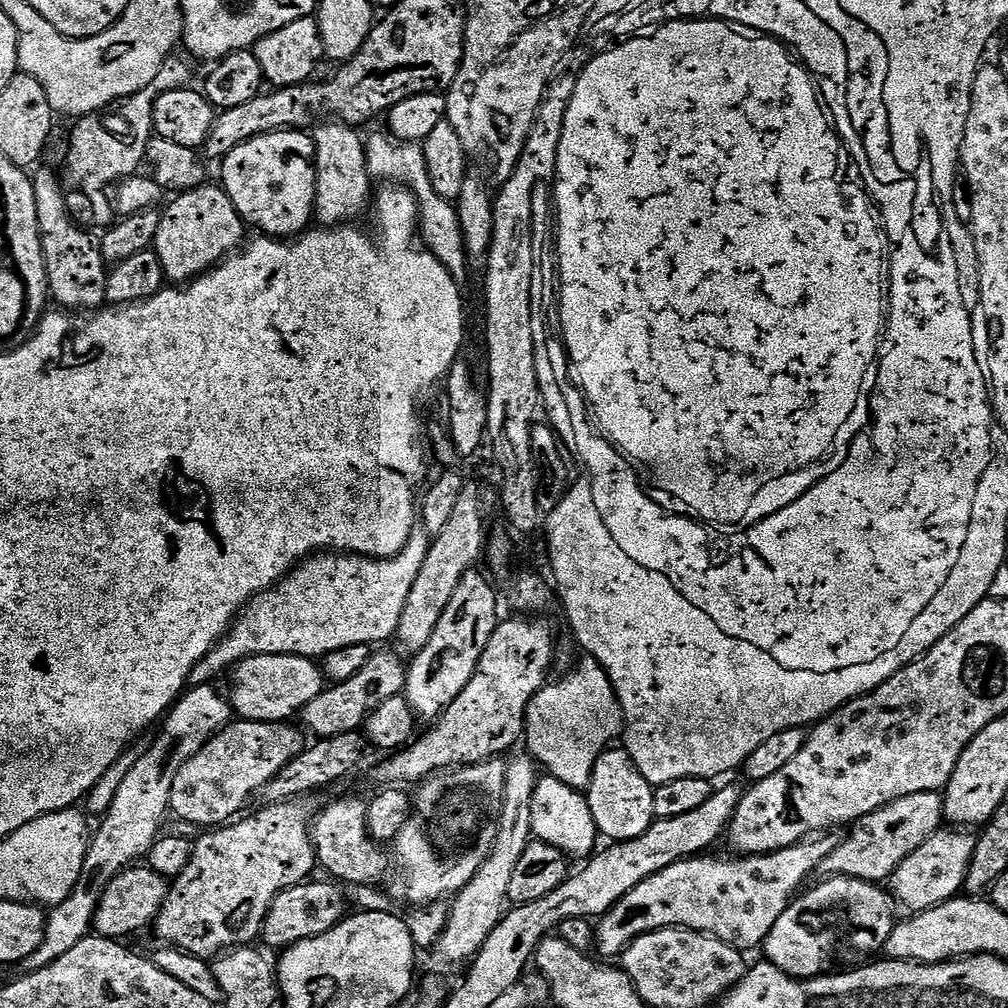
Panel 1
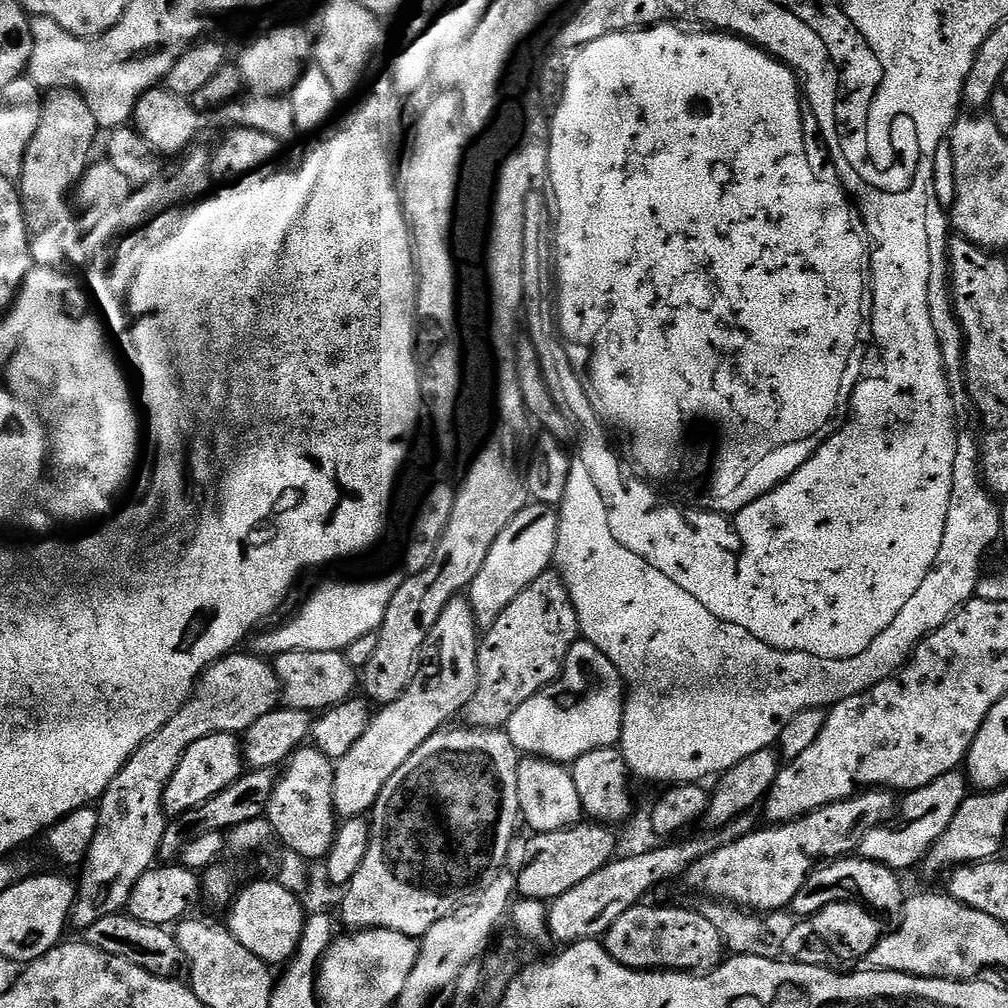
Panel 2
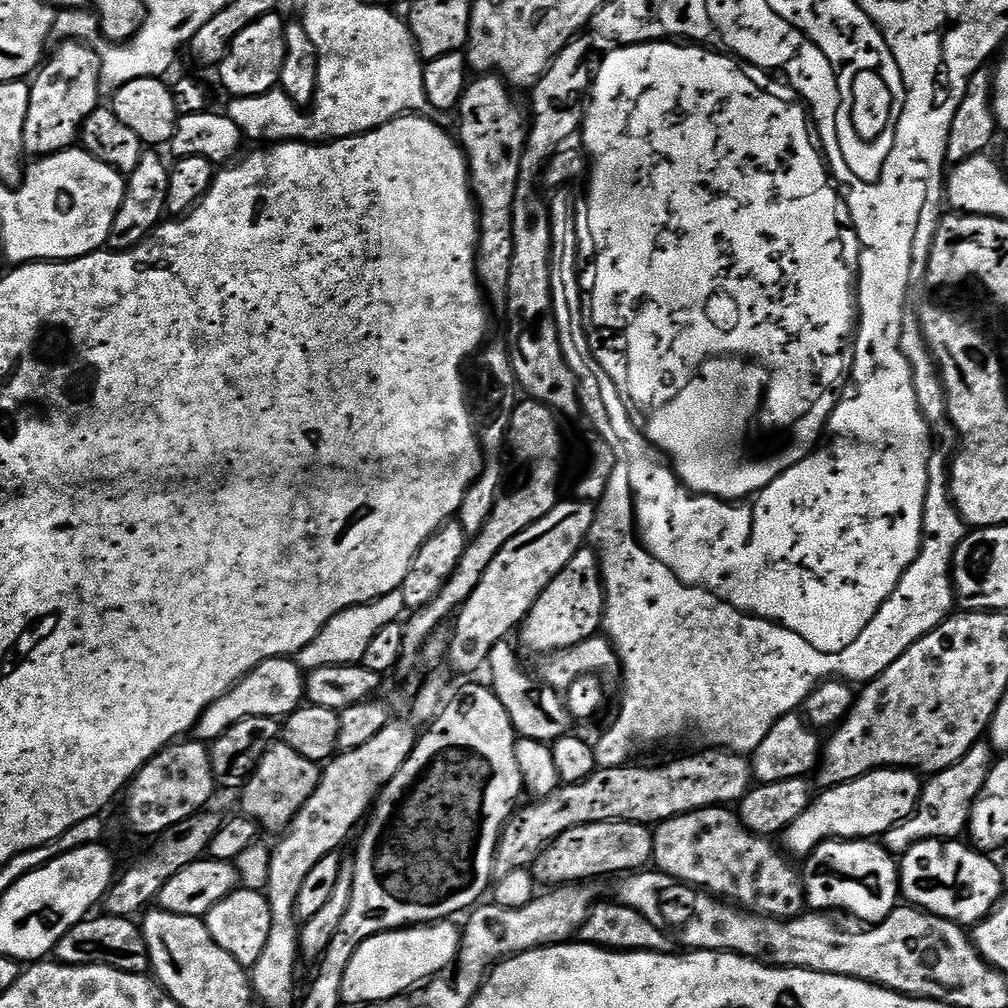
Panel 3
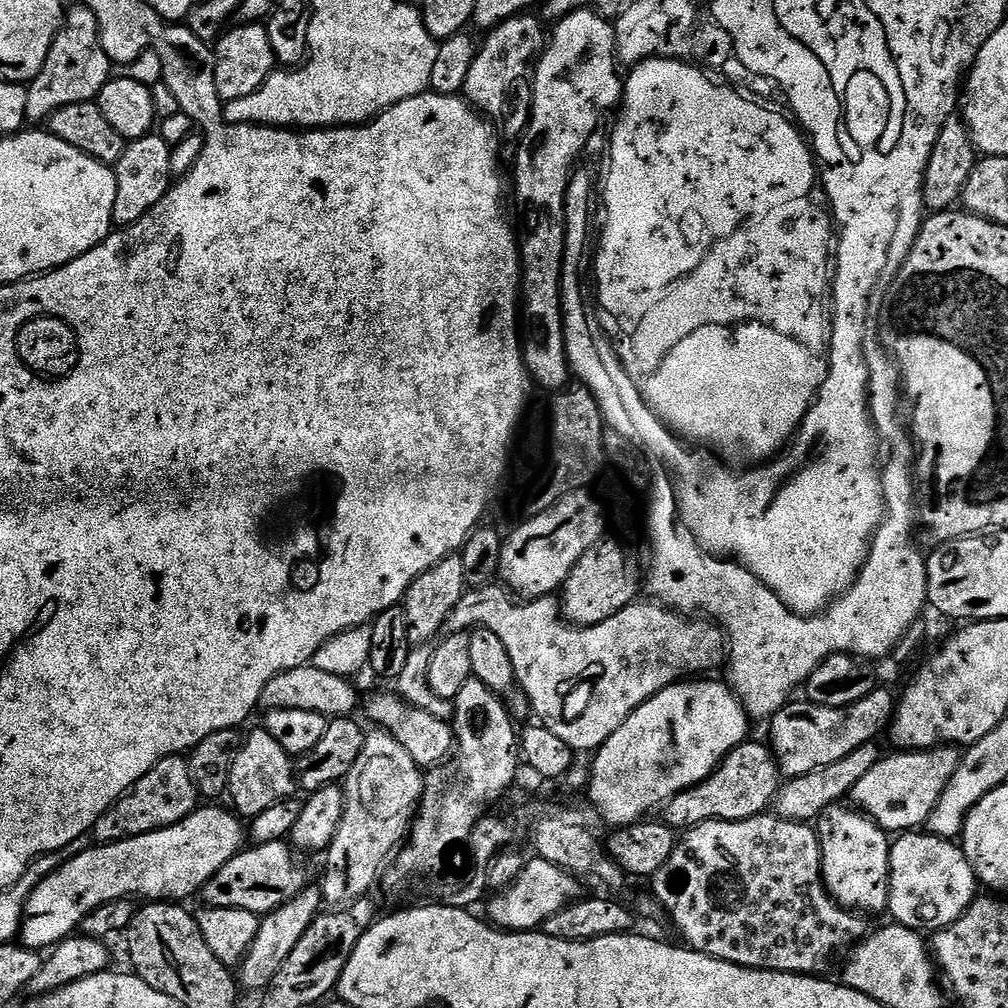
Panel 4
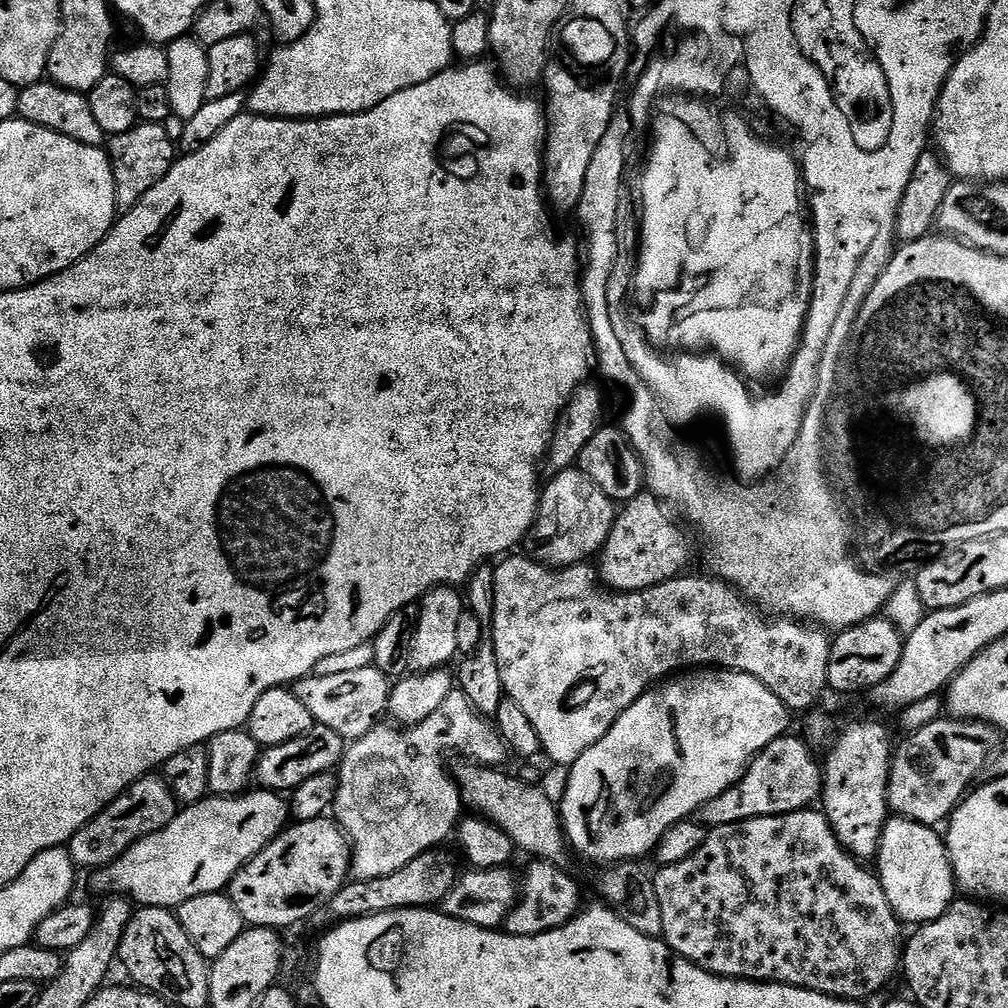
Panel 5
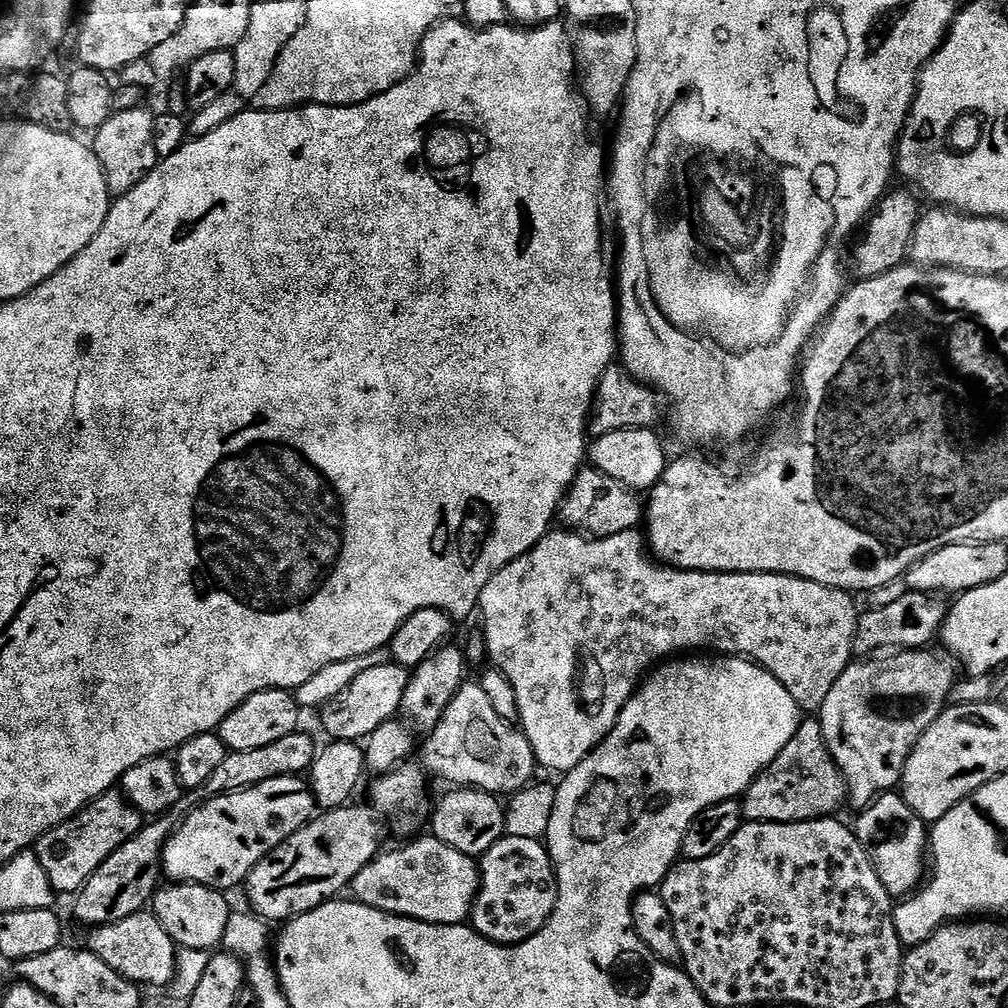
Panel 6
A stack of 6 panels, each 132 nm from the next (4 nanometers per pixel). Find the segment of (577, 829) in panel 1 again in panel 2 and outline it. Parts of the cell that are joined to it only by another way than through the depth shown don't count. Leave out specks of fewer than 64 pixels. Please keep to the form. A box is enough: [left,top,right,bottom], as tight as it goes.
[518,755,585,834]

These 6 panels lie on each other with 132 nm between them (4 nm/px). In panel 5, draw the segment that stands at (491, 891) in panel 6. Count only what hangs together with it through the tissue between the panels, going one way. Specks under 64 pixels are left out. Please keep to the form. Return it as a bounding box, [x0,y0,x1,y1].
[502,859,581,936]

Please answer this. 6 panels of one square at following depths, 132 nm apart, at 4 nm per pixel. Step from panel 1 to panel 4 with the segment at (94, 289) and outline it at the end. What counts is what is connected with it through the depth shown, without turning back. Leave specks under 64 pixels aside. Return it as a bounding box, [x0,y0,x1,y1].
[27,2,114,122]

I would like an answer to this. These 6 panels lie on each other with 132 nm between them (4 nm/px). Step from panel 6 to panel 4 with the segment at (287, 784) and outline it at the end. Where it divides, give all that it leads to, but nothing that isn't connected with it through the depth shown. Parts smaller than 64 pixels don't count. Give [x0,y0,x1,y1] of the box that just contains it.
[18,807,246,950]

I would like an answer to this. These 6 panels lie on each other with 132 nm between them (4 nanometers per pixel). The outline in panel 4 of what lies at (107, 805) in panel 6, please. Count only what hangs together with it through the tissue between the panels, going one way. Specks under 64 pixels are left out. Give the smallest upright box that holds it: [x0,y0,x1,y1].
[94,754,198,844]

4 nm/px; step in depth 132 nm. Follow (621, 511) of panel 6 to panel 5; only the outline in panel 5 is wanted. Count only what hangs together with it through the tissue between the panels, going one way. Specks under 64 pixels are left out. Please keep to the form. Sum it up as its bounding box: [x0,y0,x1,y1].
[526,467,618,568]

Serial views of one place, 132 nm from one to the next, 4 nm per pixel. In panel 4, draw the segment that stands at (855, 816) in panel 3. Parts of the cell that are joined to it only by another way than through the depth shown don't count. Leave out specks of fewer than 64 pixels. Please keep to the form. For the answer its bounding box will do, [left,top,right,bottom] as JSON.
[850,746,961,834]

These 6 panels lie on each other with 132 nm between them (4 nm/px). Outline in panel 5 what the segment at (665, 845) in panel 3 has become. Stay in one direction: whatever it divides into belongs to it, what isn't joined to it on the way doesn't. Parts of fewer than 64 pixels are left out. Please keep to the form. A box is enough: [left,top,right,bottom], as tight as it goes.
[654,810,902,1002]

